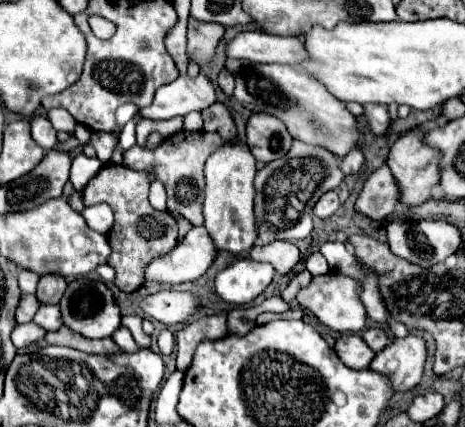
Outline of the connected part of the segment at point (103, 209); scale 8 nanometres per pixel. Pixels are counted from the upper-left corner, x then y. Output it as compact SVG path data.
M95 204L95 206L89 206L85 208L83 212L83 218L87 222L87 226L99 234L107 234L111 230L111 224L113 224L113 212L107 204Z

